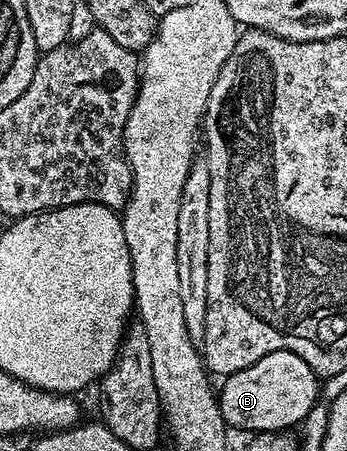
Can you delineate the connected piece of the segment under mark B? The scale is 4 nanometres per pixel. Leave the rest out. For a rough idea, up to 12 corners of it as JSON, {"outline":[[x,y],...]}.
{"outline":[[275,350],[224,377],[226,425],[292,429],[319,404],[318,376]]}

